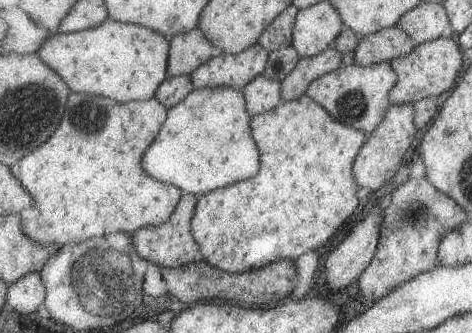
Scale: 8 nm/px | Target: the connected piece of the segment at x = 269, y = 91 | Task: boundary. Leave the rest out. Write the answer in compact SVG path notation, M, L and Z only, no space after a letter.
M262 74L243 85L241 91L251 117L269 112L283 102L280 95L280 81L265 78Z

